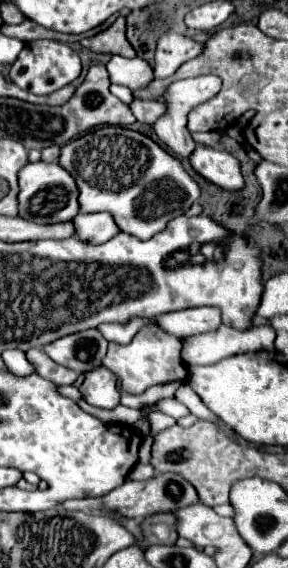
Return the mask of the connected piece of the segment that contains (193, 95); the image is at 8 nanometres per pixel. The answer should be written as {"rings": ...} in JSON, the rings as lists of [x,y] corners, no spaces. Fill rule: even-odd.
{"rings":[[[200,75],[200,77],[190,77],[190,79],[174,81],[174,83],[170,83],[170,85],[166,87],[166,91],[164,91],[166,113],[154,123],[154,131],[156,131],[156,135],[160,137],[160,141],[162,141],[170,151],[174,151],[174,153],[180,155],[180,157],[190,157],[192,149],[196,149],[196,143],[194,143],[190,131],[186,129],[186,117],[188,117],[188,113],[190,113],[196,105],[212,99],[212,97],[220,91],[220,85],[222,85],[222,81],[220,81],[216,75]]]}

